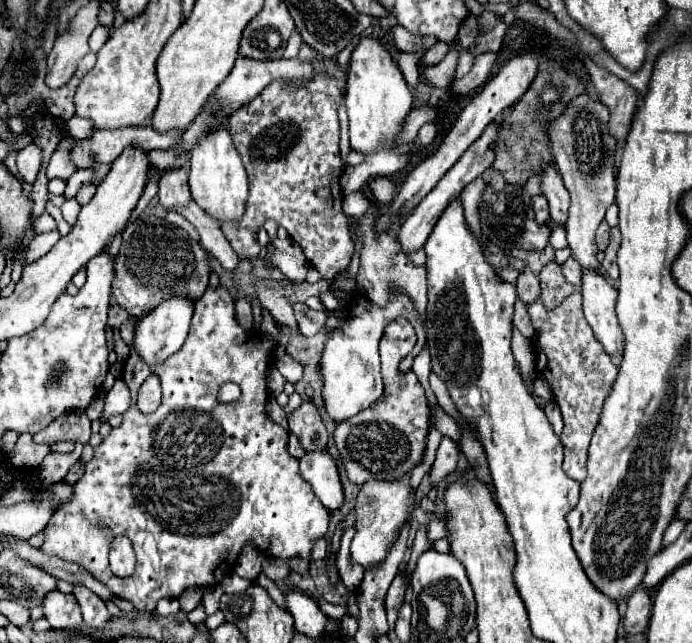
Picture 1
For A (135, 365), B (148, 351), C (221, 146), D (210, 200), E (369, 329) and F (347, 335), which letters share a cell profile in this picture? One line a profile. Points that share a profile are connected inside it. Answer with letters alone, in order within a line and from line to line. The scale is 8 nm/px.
A
B
C D
E F

